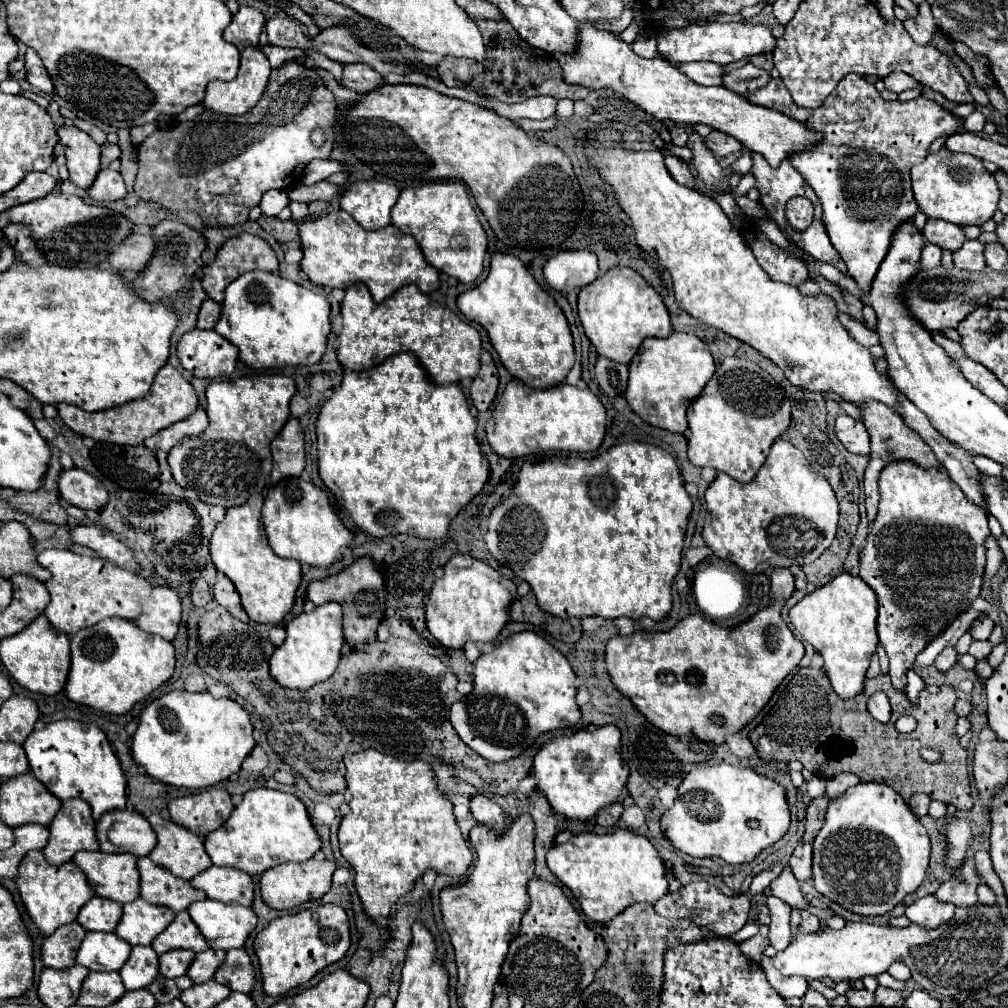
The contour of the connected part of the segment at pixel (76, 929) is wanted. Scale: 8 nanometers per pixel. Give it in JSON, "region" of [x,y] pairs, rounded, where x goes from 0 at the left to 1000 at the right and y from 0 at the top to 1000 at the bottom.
{"region":[[[77,915],[60,919],[42,937],[42,956],[46,960],[69,960],[75,956],[75,944],[85,929],[85,923]]]}

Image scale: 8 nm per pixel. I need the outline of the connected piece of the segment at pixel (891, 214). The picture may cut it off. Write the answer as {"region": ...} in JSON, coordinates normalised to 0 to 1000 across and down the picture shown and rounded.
{"region":[[[851,73],[837,75],[810,109],[790,105],[774,77],[738,95],[742,101],[772,109],[813,133],[808,145],[784,153],[782,161],[788,163],[813,196],[819,230],[839,260],[841,272],[855,288],[863,286],[883,248],[889,226],[905,218],[911,210],[903,187],[903,167],[919,157],[929,137],[952,129],[954,119],[917,95],[901,101],[879,101],[867,83]]]}

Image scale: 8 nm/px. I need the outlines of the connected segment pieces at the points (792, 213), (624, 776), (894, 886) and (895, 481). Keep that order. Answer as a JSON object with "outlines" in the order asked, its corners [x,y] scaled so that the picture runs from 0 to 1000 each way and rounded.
{"outlines":[[[[784,196],[782,198],[780,218],[782,218],[784,226],[788,226],[790,230],[796,230],[804,224],[806,216],[808,216],[808,206],[802,196]]],[[[603,718],[550,732],[530,750],[528,768],[534,774],[534,784],[544,792],[552,808],[558,808],[563,813],[581,815],[613,796],[613,790],[623,776],[623,764],[617,760],[615,752],[615,724]]],[[[849,778],[823,796],[817,819],[808,831],[808,881],[843,905],[873,909],[883,905],[899,887],[905,887],[915,877],[921,863],[921,851],[923,831],[919,821],[903,806],[895,790],[879,778]]],[[[889,458],[889,460],[883,460],[879,462],[875,468],[873,468],[873,500],[871,500],[871,510],[867,514],[867,518],[863,520],[863,526],[861,526],[861,532],[857,536],[857,542],[853,546],[853,573],[867,585],[869,593],[871,593],[871,633],[873,633],[873,639],[877,641],[881,653],[883,653],[883,673],[885,673],[885,679],[887,683],[891,685],[897,685],[899,683],[899,667],[901,663],[905,663],[909,651],[929,633],[933,631],[948,611],[952,611],[956,605],[962,603],[964,595],[972,591],[972,583],[974,583],[974,571],[976,571],[976,562],[978,562],[978,534],[982,532],[982,524],[980,524],[980,510],[970,504],[968,500],[964,500],[962,496],[958,496],[958,492],[954,490],[954,486],[942,476],[942,472],[938,472],[937,466],[931,466],[931,464],[923,464],[923,466],[917,466],[917,464],[911,464],[909,460],[903,460],[903,458]]]]}

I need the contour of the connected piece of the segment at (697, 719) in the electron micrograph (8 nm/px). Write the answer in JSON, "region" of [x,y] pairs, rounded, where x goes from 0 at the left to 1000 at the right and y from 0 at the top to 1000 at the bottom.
{"region":[[[764,575],[764,601],[760,601],[758,605],[750,607],[742,617],[730,621],[730,623],[716,623],[710,617],[704,617],[700,613],[696,613],[694,609],[685,609],[679,615],[675,615],[667,625],[663,627],[631,627],[625,631],[609,631],[607,635],[603,635],[601,639],[601,665],[607,673],[607,679],[623,692],[627,694],[627,698],[641,710],[641,714],[645,718],[649,718],[655,724],[661,724],[667,730],[675,730],[675,728],[685,728],[696,736],[706,736],[706,738],[716,738],[720,734],[720,730],[734,726],[746,712],[750,712],[750,708],[762,698],[762,694],[766,692],[768,685],[772,683],[772,679],[794,659],[796,651],[798,651],[798,641],[796,637],[786,629],[786,625],[780,621],[780,617],[776,615],[774,607],[778,601],[780,593],[774,593],[770,587],[766,587],[766,575]]]}

